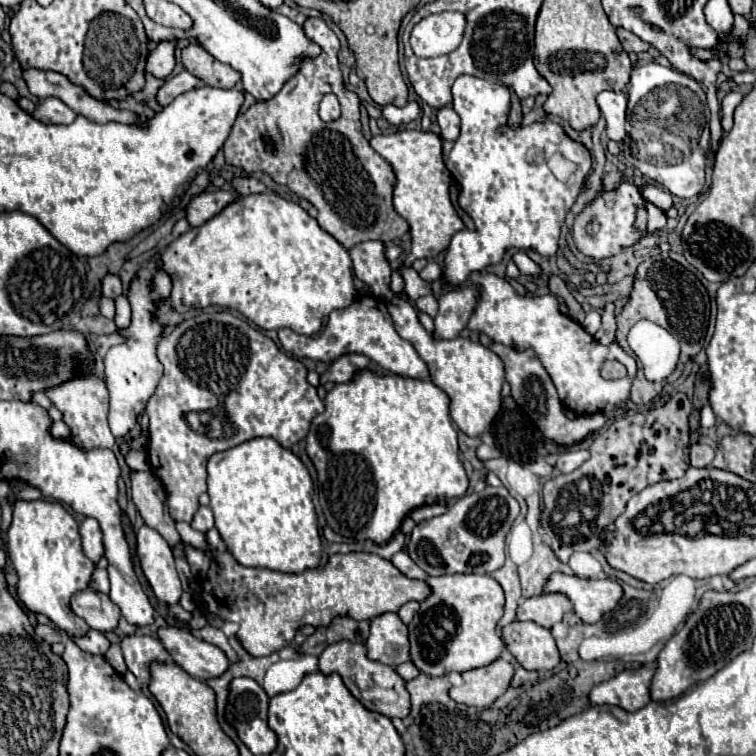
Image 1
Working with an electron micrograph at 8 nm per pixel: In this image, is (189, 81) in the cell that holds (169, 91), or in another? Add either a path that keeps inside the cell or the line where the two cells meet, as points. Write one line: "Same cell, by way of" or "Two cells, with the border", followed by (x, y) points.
Same cell, by way of (177, 81)

